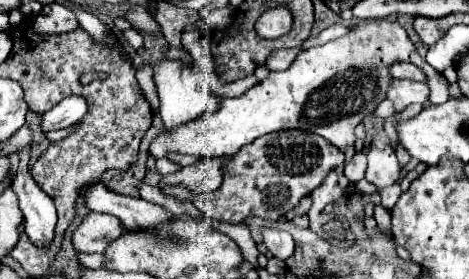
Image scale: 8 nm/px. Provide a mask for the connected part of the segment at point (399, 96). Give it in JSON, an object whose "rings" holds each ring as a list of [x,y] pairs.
{"rings":[[[393,79],[387,95],[387,99],[393,101],[397,113],[411,103],[427,103],[427,97],[429,97],[429,87],[425,83],[409,79]]]}

